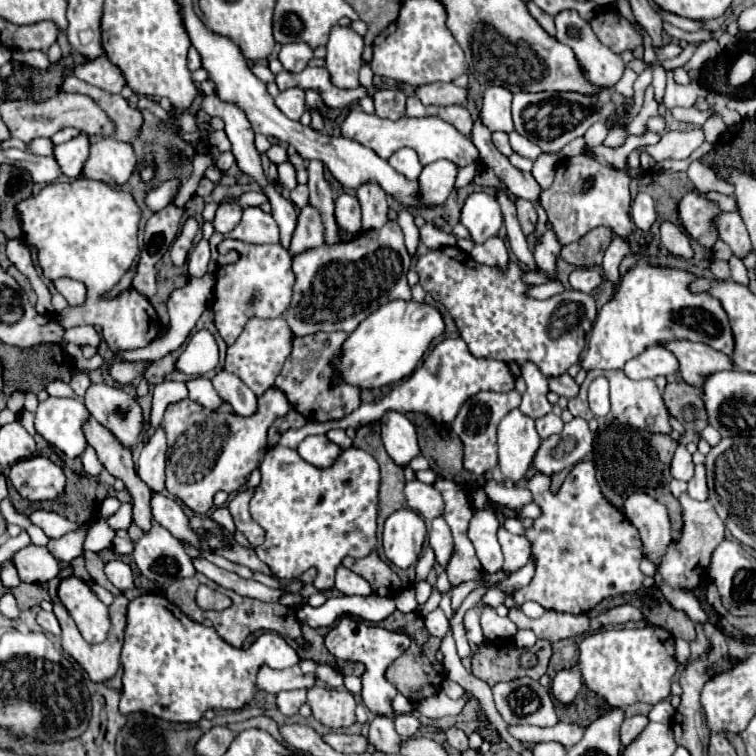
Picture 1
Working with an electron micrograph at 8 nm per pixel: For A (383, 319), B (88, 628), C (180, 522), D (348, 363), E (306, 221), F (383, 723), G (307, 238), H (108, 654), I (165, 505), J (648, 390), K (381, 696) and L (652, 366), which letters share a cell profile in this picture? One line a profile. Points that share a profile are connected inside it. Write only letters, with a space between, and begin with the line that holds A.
A D
B
C I
E G
F
H
J
K
L

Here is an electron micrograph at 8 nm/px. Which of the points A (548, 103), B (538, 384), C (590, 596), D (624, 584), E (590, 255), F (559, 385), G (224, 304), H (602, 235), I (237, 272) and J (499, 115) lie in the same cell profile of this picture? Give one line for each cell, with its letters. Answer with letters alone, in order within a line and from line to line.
A
B
C D
E H
F
G I
J

